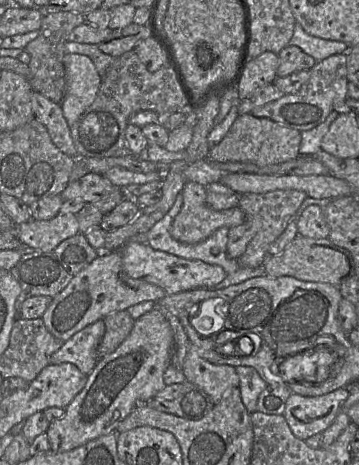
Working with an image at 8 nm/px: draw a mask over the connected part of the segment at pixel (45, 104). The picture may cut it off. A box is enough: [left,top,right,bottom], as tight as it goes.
[31,91,78,157]

